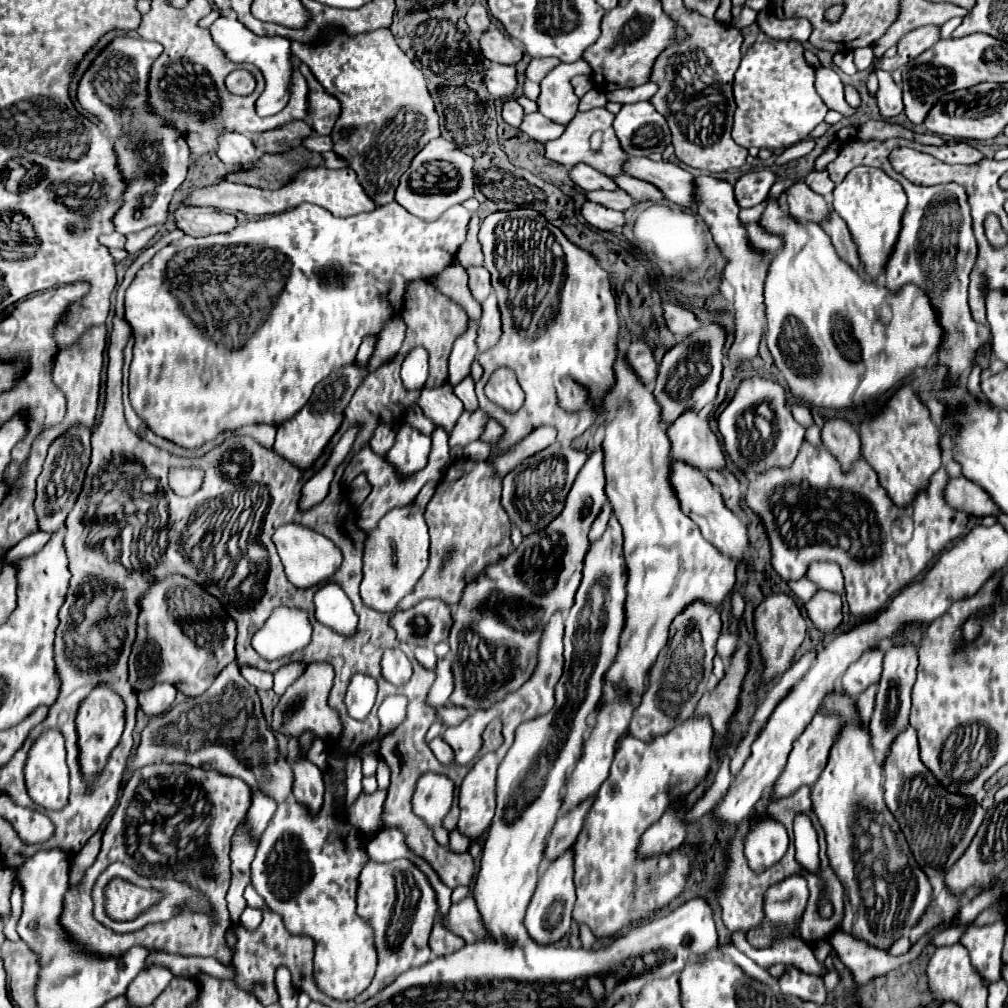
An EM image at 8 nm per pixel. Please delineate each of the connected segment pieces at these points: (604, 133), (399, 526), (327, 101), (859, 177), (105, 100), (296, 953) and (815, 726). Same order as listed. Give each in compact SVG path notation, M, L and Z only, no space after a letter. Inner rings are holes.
M592 108L588 112L578 112L574 116L574 120L566 126L562 136L558 136L554 140L548 140L544 144L546 158L552 160L552 162L562 164L566 168L572 168L574 164L584 162L584 164L604 172L610 178L622 174L622 164L624 164L626 156L620 148L620 142L618 142L616 134L614 134L612 120L614 120L614 114L610 114L606 108ZM596 136L598 136L598 140L596 140Z
M426 482L412 504L392 508L368 534L364 548L364 578L360 584L362 602L376 612L396 612L398 602L412 592L428 566L428 528L422 518L424 508L434 494L434 482Z
M300 64L300 72L302 76L306 78L308 82L308 88L310 88L310 116L308 116L308 122L310 126L314 128L316 134L330 134L338 114L340 114L340 102L326 94L326 90L320 86L320 82L312 76L310 68L306 64Z
M858 166L854 168L842 184L834 188L834 210L842 216L846 226L850 228L852 240L858 246L858 256L864 266L864 274L868 280L876 280L886 272L886 260L890 252L894 252L894 244L898 242L898 232L902 230L900 218L906 208L906 194L902 186L886 176L880 168Z
M116 38L86 70L78 100L84 110L100 118L118 154L118 170L126 180L122 204L112 218L116 232L130 234L148 226L164 224L168 204L174 190L184 182L190 150L182 132L154 116L148 104L148 76L154 60L162 54L162 46L142 38Z
M264 910L264 920L260 922L260 926L256 930L246 930L242 924L234 924L234 936L236 936L236 952L234 952L236 976L234 976L234 982L238 982L242 990L248 990L250 994L254 994L262 1006L270 1006L270 1004L278 1002L274 976L280 966L286 966L290 970L292 988L308 994L310 1000L322 1002L326 1006L332 1006L338 1002L338 1000L332 1000L332 998L320 994L314 980L312 980L312 956L314 956L312 938L290 934L284 928L282 918L278 914L274 914L272 910Z
M819 711L816 716L810 720L810 724L808 724L806 730L802 732L802 736L794 742L794 748L792 748L792 752L790 752L790 760L788 760L788 764L786 764L782 776L778 778L778 784L774 784L774 788L772 788L772 794L770 794L772 800L786 798L786 796L794 794L798 788L802 788L802 786L812 786L812 784L818 780L820 772L822 772L824 766L826 766L828 750L830 750L830 746L832 746L832 742L834 742L834 736L838 734L838 730L840 730L840 720L834 718L834 716L828 716L828 714L824 714L822 711Z

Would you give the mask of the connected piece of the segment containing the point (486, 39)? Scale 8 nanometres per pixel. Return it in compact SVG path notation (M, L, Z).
M488 28L480 36L482 54L496 64L516 64L522 58L522 50L500 30Z

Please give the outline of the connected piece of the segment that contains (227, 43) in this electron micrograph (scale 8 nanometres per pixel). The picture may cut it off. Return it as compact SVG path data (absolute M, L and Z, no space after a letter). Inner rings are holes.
M220 16L214 24L212 24L212 40L218 44L220 50L224 50L224 54L240 64L240 62L250 62L254 66L258 66L266 78L266 90L262 92L262 98L258 98L256 102L256 110L260 116L272 116L276 112L280 112L288 98L288 84L290 84L290 74L292 74L292 64L290 64L290 40L282 38L282 36L256 36L254 32L250 32L240 20L236 18L226 18Z

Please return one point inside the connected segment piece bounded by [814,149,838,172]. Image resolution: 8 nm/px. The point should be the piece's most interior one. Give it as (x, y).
(827, 156)

